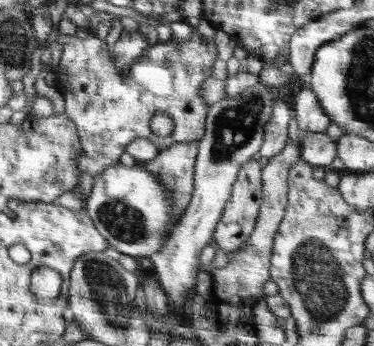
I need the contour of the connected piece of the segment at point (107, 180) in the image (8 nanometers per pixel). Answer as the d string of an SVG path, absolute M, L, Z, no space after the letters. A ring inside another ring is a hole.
M140 163L130 167L115 164L96 175L85 206L97 231L111 247L134 258L159 253L182 216L172 215L169 190L161 184L157 175L149 173Z

